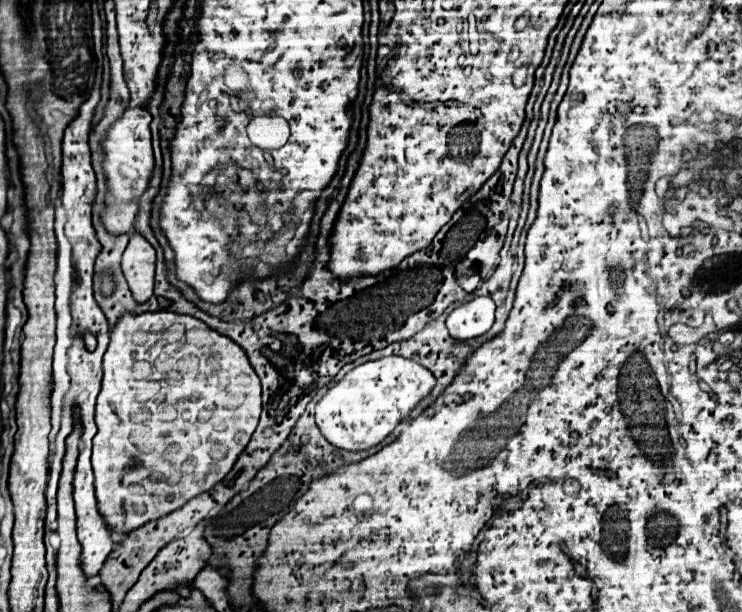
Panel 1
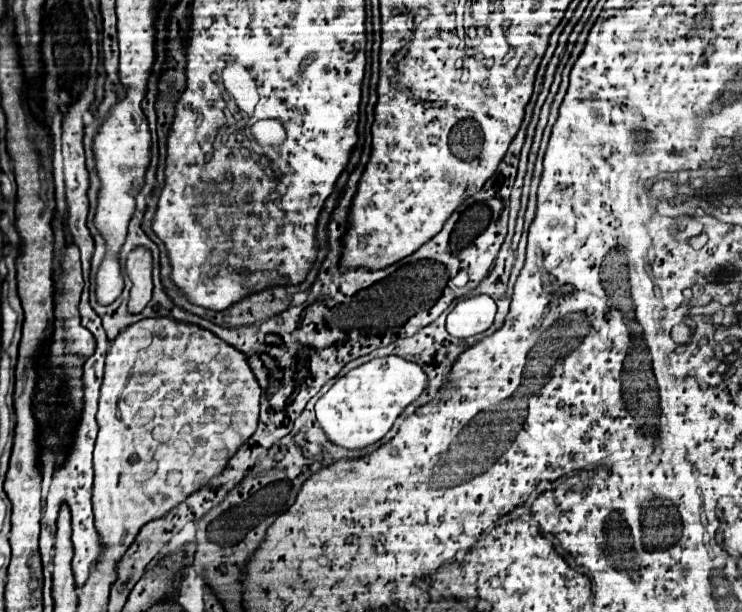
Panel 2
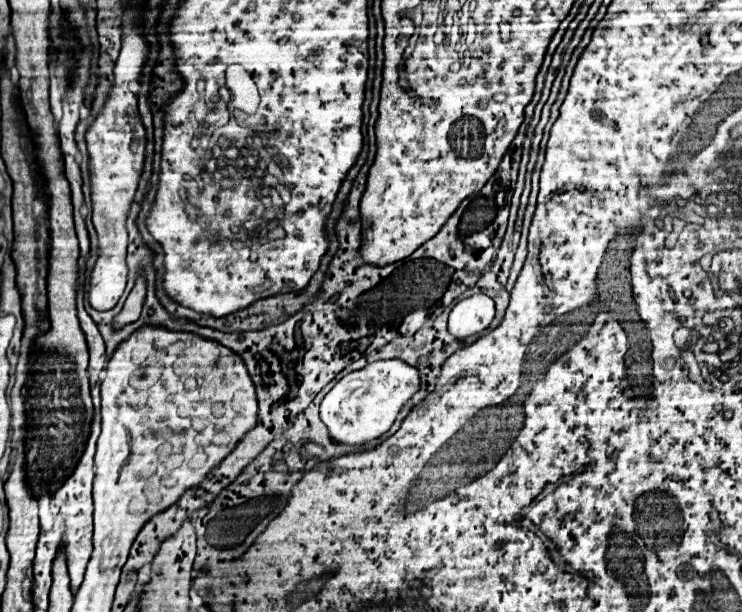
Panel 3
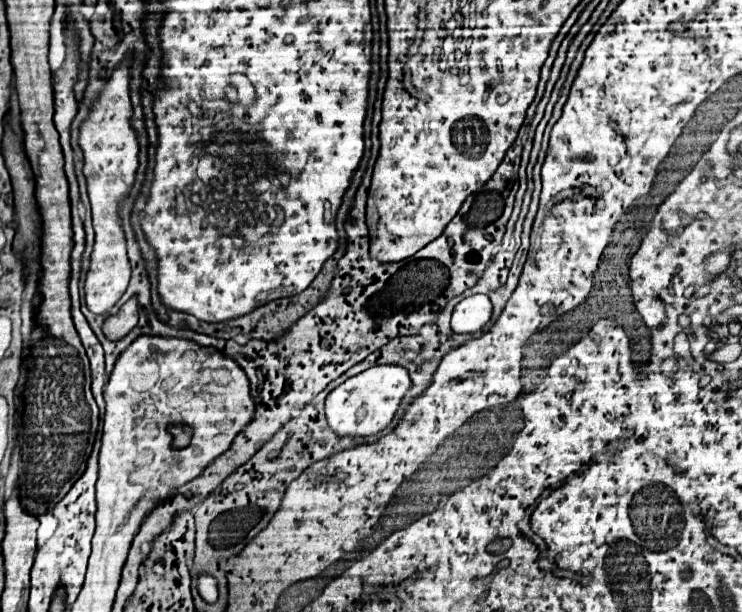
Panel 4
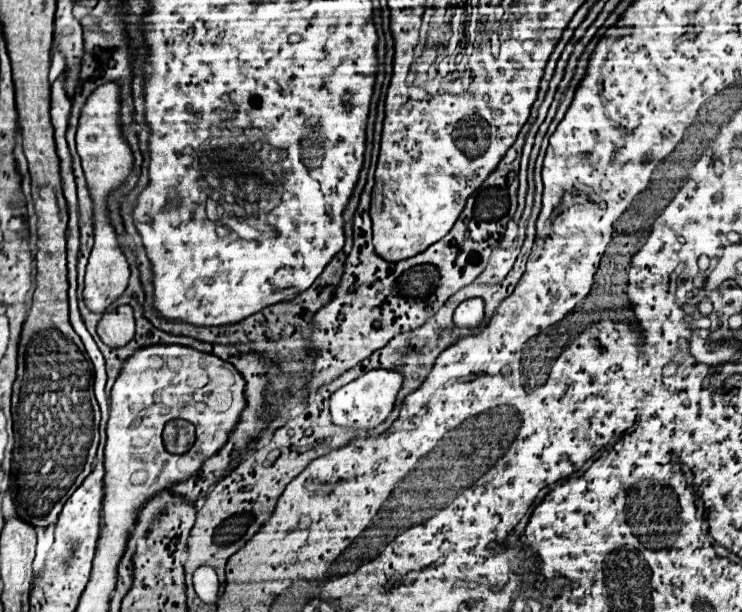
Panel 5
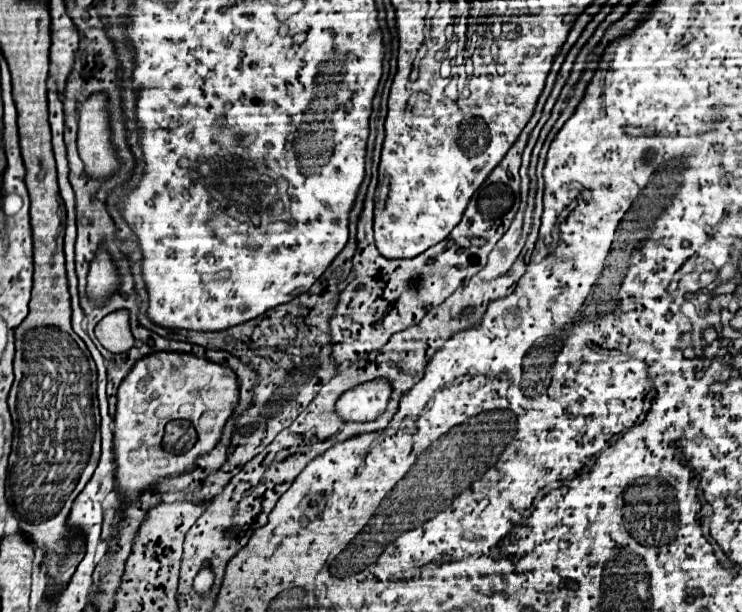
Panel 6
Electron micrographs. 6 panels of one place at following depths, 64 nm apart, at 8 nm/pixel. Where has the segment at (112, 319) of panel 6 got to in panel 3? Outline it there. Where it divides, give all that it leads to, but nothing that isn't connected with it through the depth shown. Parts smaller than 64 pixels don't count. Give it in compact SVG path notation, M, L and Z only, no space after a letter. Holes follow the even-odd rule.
M140 276L138 282L136 282L136 286L134 286L134 290L132 290L130 296L126 298L122 312L112 320L112 328L114 328L114 330L120 330L120 328L124 328L126 324L132 324L132 322L138 320L140 310L142 310L142 304L144 304L144 296L146 296L146 282L144 282L144 278Z

